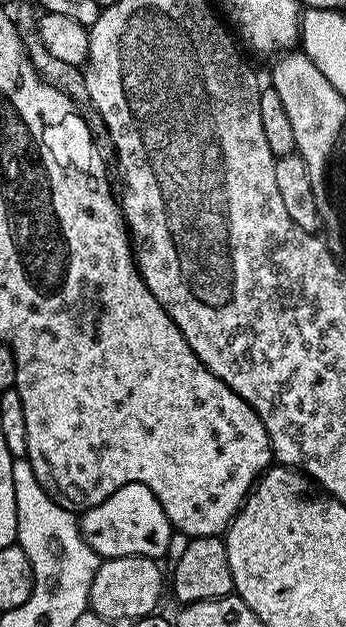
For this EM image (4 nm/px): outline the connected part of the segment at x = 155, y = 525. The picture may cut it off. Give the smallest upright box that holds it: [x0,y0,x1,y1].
[79,482,172,558]

